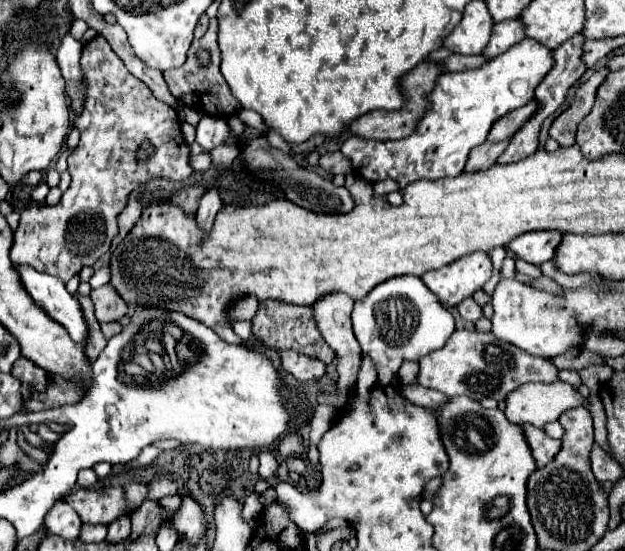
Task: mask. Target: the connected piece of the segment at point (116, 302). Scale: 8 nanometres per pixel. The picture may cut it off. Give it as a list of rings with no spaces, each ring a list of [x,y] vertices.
[[[105,284],[101,288],[91,290],[89,296],[91,296],[93,304],[95,304],[97,322],[115,322],[115,320],[123,318],[129,312],[129,306],[117,294],[117,290],[111,288],[111,284]]]

